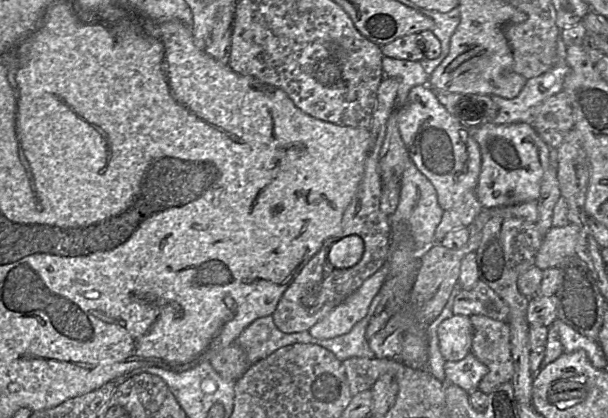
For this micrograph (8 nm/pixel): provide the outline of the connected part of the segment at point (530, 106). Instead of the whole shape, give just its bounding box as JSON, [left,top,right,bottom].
[490,33,569,125]

